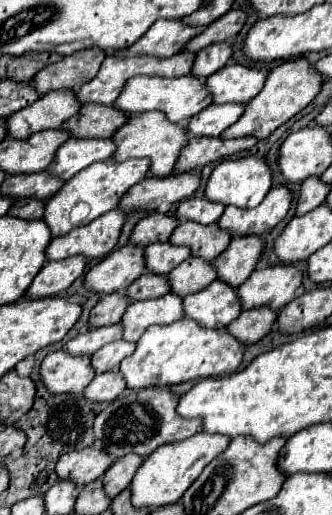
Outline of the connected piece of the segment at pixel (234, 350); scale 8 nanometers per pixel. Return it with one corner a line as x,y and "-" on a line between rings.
181,318
169,326
151,326
143,332
135,352
119,364
119,372
127,388
159,388
187,380
231,374
239,368
243,346
227,330
207,330
189,318

